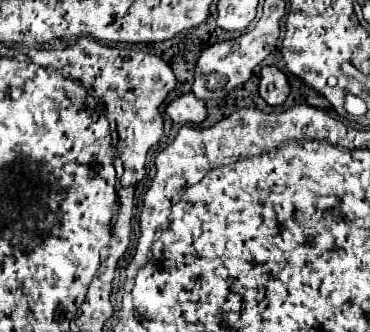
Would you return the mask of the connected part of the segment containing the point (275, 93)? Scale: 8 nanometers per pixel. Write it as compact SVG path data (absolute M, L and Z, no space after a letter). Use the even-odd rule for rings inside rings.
M263 67L261 69L261 83L259 83L259 95L269 105L281 105L289 95L289 79L283 71L277 67Z

